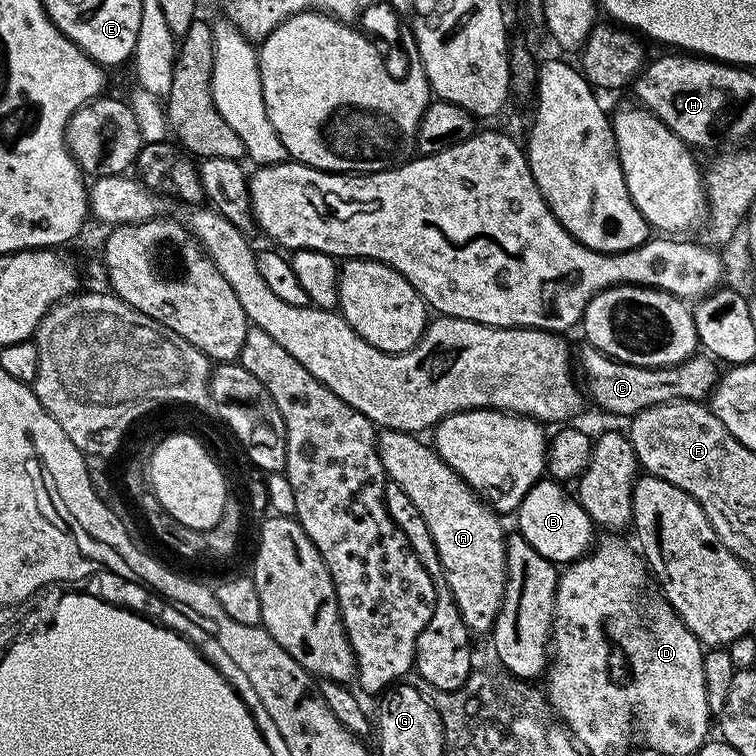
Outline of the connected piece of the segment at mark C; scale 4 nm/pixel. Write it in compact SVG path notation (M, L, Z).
M584 346L584 349L578 352L578 368L579 371L580 368L584 371L583 383L591 403L593 400L610 415L625 418L637 416L644 408L665 404L671 400L707 401L718 379L717 361L707 354L697 354L681 364L672 364L669 368L643 368L616 360L597 348Z

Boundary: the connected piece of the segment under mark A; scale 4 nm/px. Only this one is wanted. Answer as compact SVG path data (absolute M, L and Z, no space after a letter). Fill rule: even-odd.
M386 428L379 433L376 449L380 451L387 479L406 490L410 502L418 506L418 514L422 514L427 528L430 529L430 538L434 538L438 558L444 567L444 577L458 606L458 614L462 614L462 622L473 637L487 637L496 626L506 586L506 531L500 525L501 517L497 512L489 508L460 475L446 466L435 447L428 445L427 448L420 440L423 439L419 435Z

